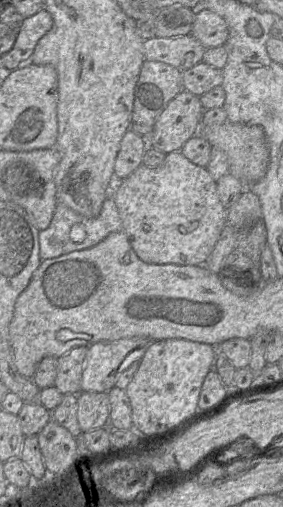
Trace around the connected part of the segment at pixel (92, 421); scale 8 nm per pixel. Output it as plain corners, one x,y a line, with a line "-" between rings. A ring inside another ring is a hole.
80,392
77,419
82,433
107,426
110,415
108,392

